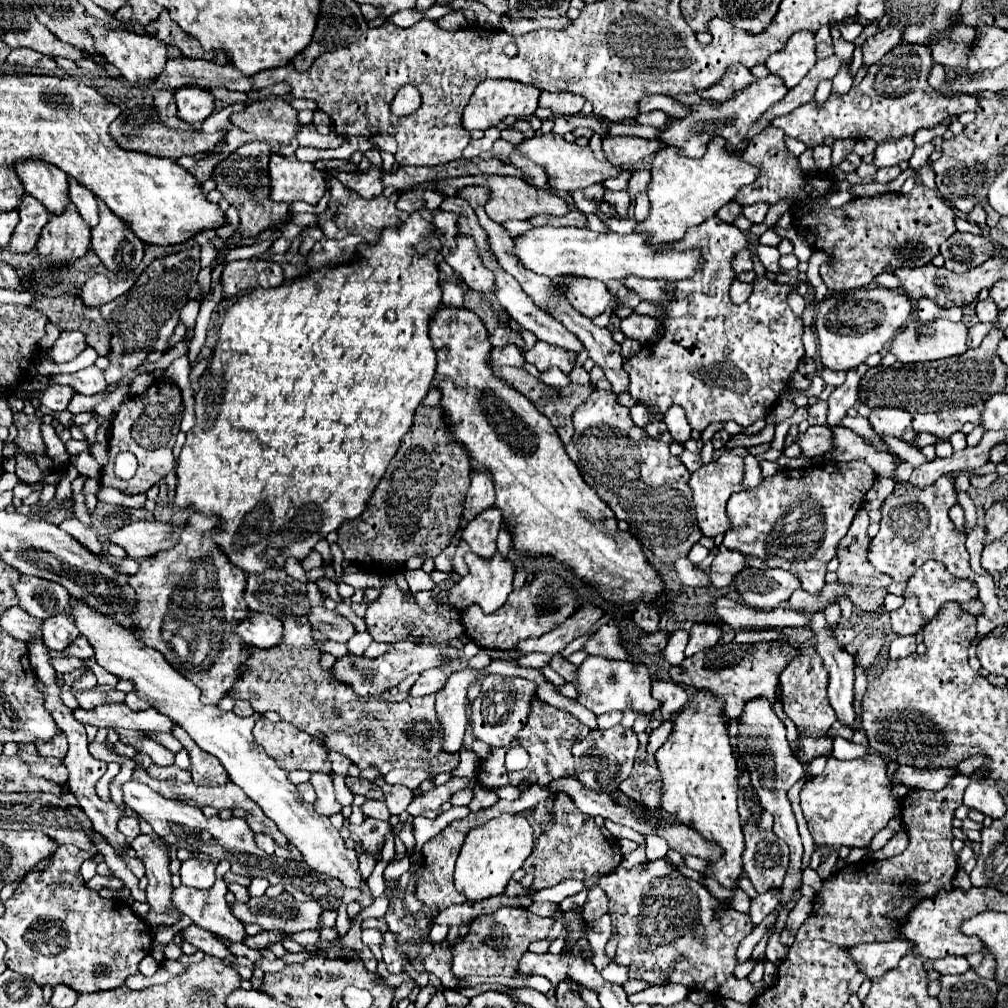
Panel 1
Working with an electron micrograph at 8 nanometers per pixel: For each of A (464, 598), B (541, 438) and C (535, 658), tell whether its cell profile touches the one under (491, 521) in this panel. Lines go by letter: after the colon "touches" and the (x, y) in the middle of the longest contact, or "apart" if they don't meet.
A: touches (481, 555)
B: touches (500, 510)
C: apart

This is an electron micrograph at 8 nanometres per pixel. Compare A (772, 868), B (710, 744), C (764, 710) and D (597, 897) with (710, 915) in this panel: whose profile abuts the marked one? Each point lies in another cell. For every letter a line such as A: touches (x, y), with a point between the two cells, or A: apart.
A: apart
B: touches (713, 895)
C: touches (740, 941)
D: touches (607, 896)

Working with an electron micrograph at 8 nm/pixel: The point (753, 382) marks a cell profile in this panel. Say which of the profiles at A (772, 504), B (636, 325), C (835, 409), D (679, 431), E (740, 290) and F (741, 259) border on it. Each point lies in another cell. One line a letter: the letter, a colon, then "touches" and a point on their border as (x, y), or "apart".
A: apart
B: touches (658, 337)
C: apart
D: touches (683, 411)
E: touches (731, 298)
F: touches (733, 260)

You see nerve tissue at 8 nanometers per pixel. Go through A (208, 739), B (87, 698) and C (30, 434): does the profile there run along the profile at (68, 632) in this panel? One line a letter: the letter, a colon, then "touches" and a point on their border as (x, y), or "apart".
A: touches (74, 622)
B: apart
C: apart

